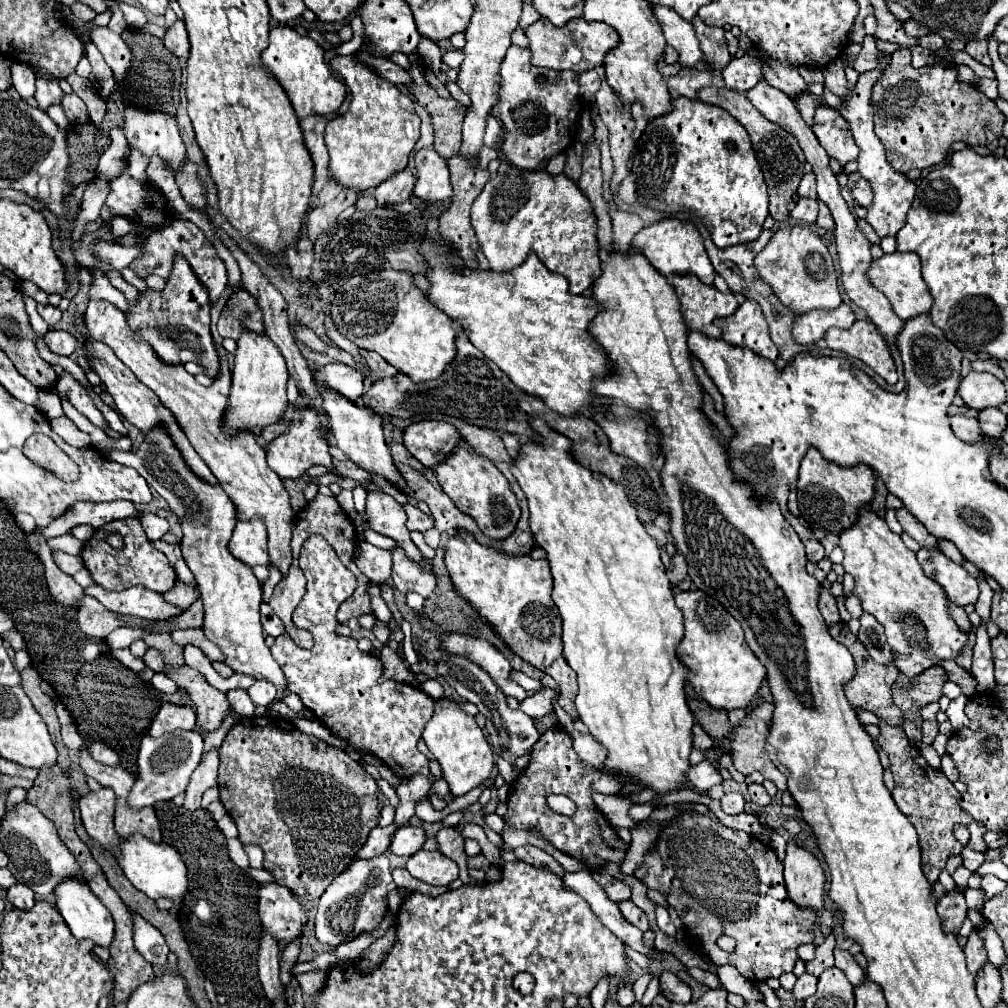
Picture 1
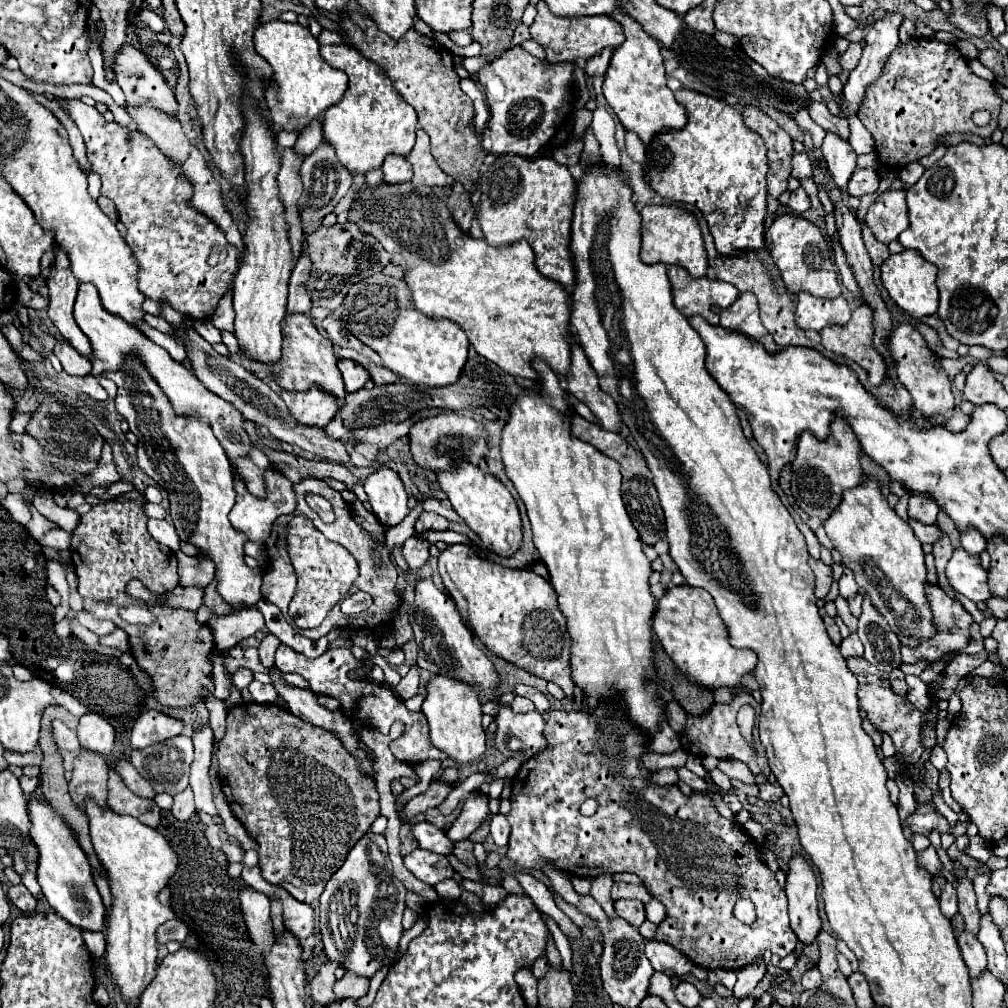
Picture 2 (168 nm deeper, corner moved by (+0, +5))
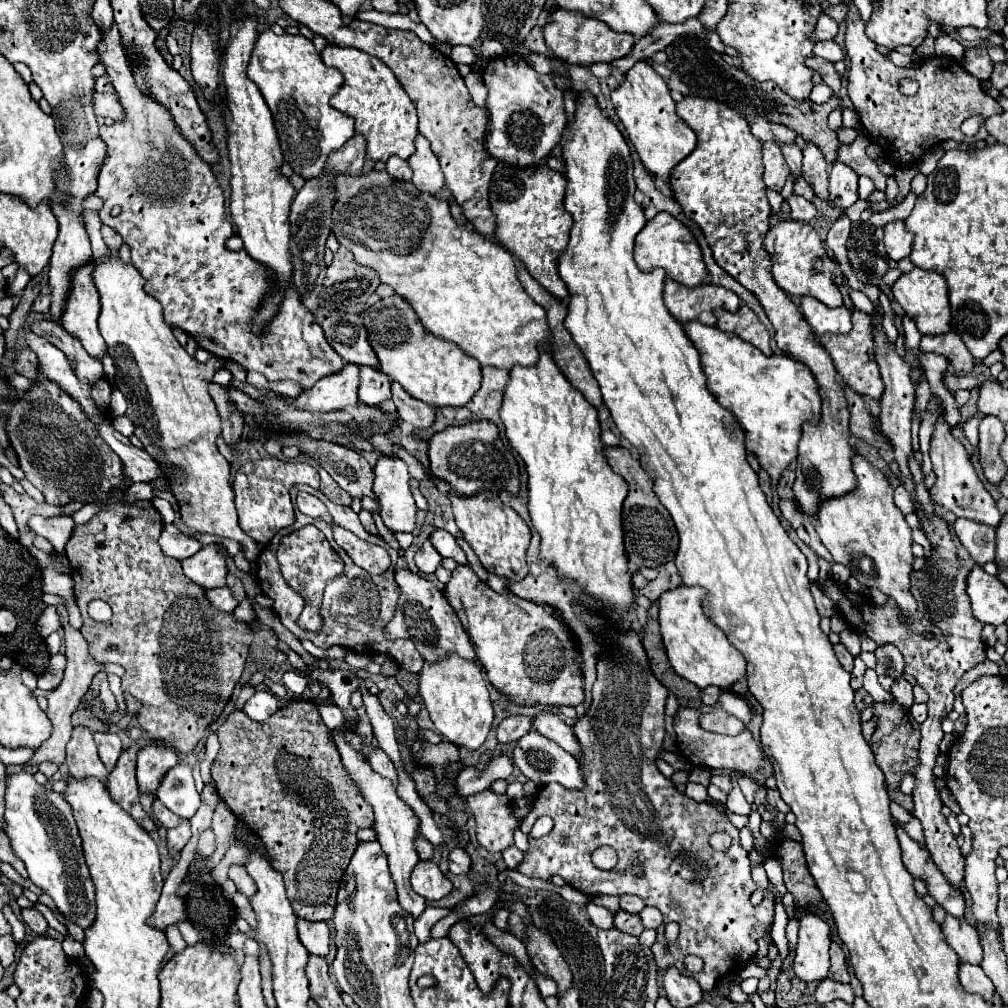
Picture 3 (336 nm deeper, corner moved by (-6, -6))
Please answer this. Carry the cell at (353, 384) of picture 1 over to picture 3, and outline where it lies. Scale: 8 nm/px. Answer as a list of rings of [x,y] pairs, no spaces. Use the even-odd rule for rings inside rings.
[[[362,367],[360,369],[360,401],[366,405],[374,405],[378,407],[382,401],[390,399],[390,385],[392,379],[388,375],[384,375],[380,369],[376,367]]]

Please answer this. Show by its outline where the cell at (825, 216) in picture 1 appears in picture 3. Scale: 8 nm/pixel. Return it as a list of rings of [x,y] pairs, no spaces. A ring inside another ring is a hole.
[[[802,177],[796,179],[796,183],[794,183],[794,193],[802,195],[802,197],[808,199],[808,201],[814,201],[814,191],[812,191],[812,187],[810,187]]]

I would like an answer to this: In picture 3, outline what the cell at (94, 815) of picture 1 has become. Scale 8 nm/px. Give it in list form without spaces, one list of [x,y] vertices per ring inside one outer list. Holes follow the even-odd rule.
[[[78,725],[72,729],[72,737],[66,745],[66,765],[68,765],[68,773],[76,779],[98,777],[102,783],[106,783],[108,769],[98,757],[96,743],[88,727]]]

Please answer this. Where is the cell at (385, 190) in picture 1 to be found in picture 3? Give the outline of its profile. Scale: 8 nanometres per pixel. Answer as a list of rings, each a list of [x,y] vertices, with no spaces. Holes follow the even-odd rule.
[[[390,157],[386,161],[386,171],[394,177],[394,179],[400,179],[400,181],[410,181],[412,179],[412,171],[408,167],[408,161],[406,159],[400,159],[400,157]]]

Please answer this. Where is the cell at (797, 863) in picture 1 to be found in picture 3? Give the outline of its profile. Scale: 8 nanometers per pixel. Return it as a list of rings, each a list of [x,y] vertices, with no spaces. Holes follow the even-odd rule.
[[[804,913],[800,919],[798,947],[794,957],[794,973],[804,983],[824,981],[830,971],[828,959],[830,947],[830,929],[814,913]]]

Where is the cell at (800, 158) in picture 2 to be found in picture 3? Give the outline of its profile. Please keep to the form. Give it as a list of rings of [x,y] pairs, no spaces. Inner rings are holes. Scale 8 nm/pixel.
[[[784,143],[782,145],[782,155],[788,163],[788,167],[796,173],[796,177],[800,177],[800,167],[802,167],[802,151],[796,143]]]

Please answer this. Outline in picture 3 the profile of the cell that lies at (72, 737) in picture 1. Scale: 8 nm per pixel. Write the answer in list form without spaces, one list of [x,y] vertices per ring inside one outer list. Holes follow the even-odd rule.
[[[56,605],[56,609],[58,609],[60,621],[62,621],[62,629],[64,629],[64,649],[66,649],[66,661],[68,661],[68,665],[66,665],[66,673],[64,673],[62,683],[60,683],[54,691],[50,691],[48,697],[46,697],[46,699],[48,699],[48,719],[52,721],[52,735],[48,737],[48,741],[46,741],[42,747],[36,749],[36,753],[34,753],[34,757],[32,757],[30,763],[54,761],[56,765],[62,765],[62,763],[64,763],[64,757],[66,757],[64,747],[66,747],[66,743],[68,743],[68,739],[70,739],[70,733],[72,733],[70,717],[72,717],[72,713],[78,709],[80,699],[82,699],[82,695],[88,691],[88,687],[90,687],[90,683],[92,683],[92,679],[94,679],[94,675],[100,671],[104,671],[106,674],[116,674],[120,677],[124,675],[124,668],[118,664],[107,663],[105,664],[105,669],[104,667],[102,668],[102,665],[98,665],[98,663],[90,657],[88,645],[86,645],[86,639],[82,637],[82,633],[80,633],[78,629],[70,627],[66,607],[64,607],[64,605]]]

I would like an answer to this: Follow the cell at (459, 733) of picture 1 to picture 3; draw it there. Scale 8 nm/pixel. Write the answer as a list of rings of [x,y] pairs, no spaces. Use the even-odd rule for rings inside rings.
[[[444,655],[434,663],[424,661],[418,673],[418,691],[442,737],[468,749],[478,749],[484,743],[492,725],[492,701],[478,661],[468,661],[460,655]]]

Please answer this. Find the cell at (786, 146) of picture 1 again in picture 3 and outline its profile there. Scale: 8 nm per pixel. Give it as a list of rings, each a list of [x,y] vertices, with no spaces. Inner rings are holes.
[[[768,141],[768,143],[764,143],[762,153],[764,153],[764,183],[766,183],[766,187],[782,191],[790,169],[786,167],[780,145],[776,141]]]

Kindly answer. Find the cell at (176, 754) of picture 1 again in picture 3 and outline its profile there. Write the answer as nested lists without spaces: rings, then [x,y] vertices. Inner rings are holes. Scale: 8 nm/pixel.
[[[182,763],[170,769],[162,779],[156,797],[176,815],[184,819],[192,819],[200,807],[200,795],[194,787],[192,769]]]

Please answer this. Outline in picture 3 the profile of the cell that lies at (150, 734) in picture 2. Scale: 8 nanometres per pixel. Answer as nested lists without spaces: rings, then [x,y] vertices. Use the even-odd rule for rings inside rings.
[[[146,745],[138,753],[138,769],[136,769],[140,793],[156,795],[156,789],[158,789],[158,783],[162,781],[164,771],[168,771],[176,763],[178,763],[178,757],[172,749],[160,747],[160,745],[156,745],[156,747]]]

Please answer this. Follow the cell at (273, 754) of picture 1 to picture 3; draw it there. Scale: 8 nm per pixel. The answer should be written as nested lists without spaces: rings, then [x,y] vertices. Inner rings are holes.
[[[296,699],[292,703],[288,703],[286,707],[278,709],[270,719],[256,723],[252,719],[248,719],[242,711],[234,711],[228,715],[228,719],[218,727],[218,739],[220,739],[220,753],[212,763],[212,779],[216,783],[216,791],[218,795],[224,799],[224,803],[232,809],[232,813],[238,817],[238,821],[244,821],[252,827],[252,831],[262,839],[266,853],[270,857],[270,863],[274,865],[276,871],[282,873],[284,883],[286,883],[286,893],[288,899],[294,907],[294,913],[300,919],[306,921],[328,921],[334,915],[334,907],[336,907],[336,893],[338,893],[338,883],[354,855],[354,847],[358,845],[358,837],[356,831],[362,827],[372,827],[374,823],[374,813],[370,811],[370,805],[366,803],[366,799],[362,799],[362,793],[358,791],[358,787],[354,787],[354,781],[350,779],[350,773],[342,767],[342,759],[338,755],[338,747],[334,747],[334,739],[330,739],[330,729],[322,723],[322,717],[318,713],[318,709],[314,707],[312,701],[304,701],[304,699]]]

